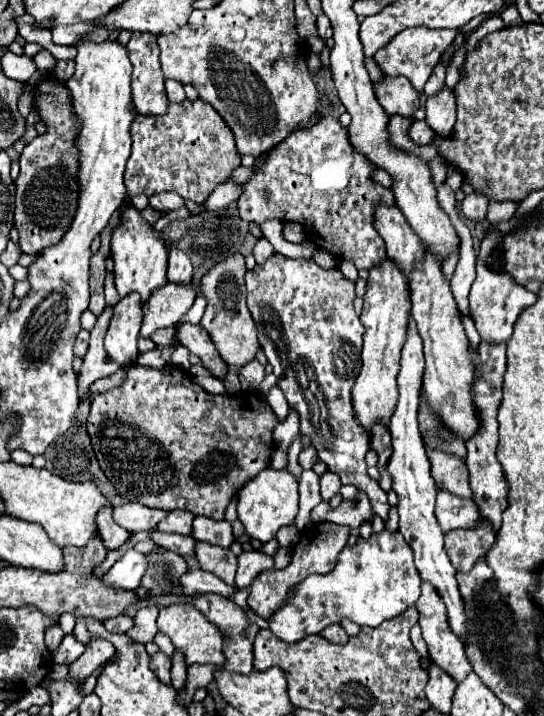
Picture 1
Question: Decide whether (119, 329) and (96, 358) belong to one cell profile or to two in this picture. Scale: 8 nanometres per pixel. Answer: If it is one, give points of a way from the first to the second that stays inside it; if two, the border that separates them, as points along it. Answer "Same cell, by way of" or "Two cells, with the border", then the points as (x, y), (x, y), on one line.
Two cells, with the border (113, 306), (113, 316), (111, 317), (109, 330), (105, 335), (104, 344), (108, 356), (113, 361), (116, 361), (116, 364), (121, 364), (122, 368)

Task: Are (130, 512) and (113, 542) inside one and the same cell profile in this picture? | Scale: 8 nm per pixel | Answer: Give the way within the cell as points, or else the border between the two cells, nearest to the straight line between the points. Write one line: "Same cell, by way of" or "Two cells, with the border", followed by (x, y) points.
Two cells, with the border (113, 507), (112, 516), (115, 520), (115, 523), (123, 527), (123, 529), (126, 529), (131, 535)

